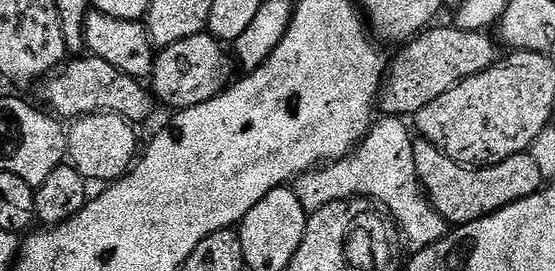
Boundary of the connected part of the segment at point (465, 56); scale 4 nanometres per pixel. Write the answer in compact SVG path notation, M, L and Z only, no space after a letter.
M428 28L418 36L412 37L406 43L407 46L395 58L395 67L390 67L389 73L385 78L385 85L381 90L381 110L383 106L383 114L387 116L413 116L421 108L425 108L425 104L433 104L433 100L437 100L437 96L445 96L445 92L449 92L455 86L461 84L470 78L476 78L479 74L484 74L496 65L495 46L497 42L494 37L486 38L486 33L475 33L473 31L461 31L456 28L449 30L435 30L436 28Z

